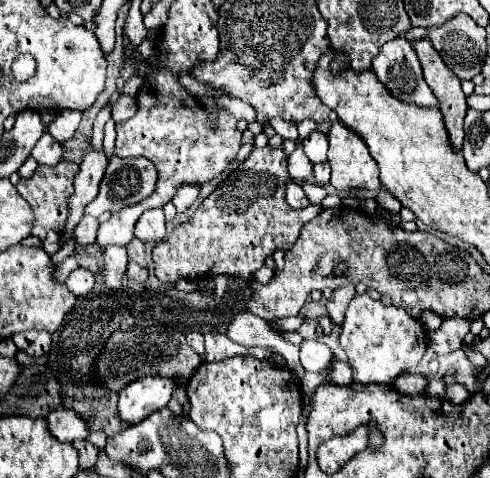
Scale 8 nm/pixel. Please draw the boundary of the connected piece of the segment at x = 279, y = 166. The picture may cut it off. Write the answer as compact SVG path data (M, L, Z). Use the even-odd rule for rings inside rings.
M257 148L251 156L221 184L217 190L203 200L197 208L193 218L173 230L173 234L153 248L153 262L155 262L155 276L161 282L175 284L179 278L201 278L207 274L231 274L245 280L251 280L251 272L259 270L265 264L265 258L271 256L275 250L289 250L305 222L313 220L323 206L307 206L303 210L295 210L285 202L285 184L289 182L287 172L287 154L283 148Z

